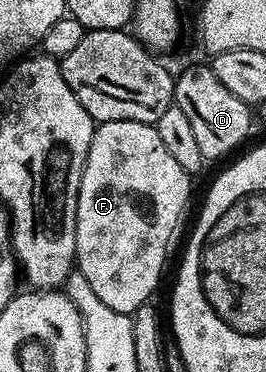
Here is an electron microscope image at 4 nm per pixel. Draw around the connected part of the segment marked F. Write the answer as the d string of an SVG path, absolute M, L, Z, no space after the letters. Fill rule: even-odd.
M104 121L95 128L76 203L74 256L77 272L88 279L88 287L92 287L101 301L112 307L112 311L132 315L157 291L162 281L162 268L166 265L166 248L190 201L190 181L191 174L186 173L176 159L172 159L154 125L135 121Z

